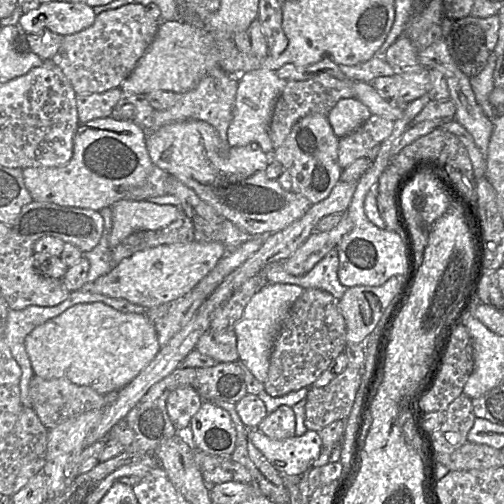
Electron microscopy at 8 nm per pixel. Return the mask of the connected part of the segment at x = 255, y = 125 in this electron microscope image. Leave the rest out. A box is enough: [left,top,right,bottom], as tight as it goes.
[227,69,286,154]

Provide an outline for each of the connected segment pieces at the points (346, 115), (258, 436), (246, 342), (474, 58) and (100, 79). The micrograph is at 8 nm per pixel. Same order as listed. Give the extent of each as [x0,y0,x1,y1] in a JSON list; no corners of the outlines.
[[328,98,371,138],[252,428,322,475],[233,283,304,382],[445,15,500,78],[51,4,160,93]]

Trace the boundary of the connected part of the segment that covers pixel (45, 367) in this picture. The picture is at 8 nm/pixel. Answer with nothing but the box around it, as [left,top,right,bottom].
[25,302,160,394]

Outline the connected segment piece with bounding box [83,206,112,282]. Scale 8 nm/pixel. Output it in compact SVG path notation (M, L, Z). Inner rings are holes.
M104 207L100 210L103 218L103 232L99 243L91 251L83 253L89 261L87 282L93 282L97 278L107 274L112 269L111 250L108 240L112 229L112 208Z

